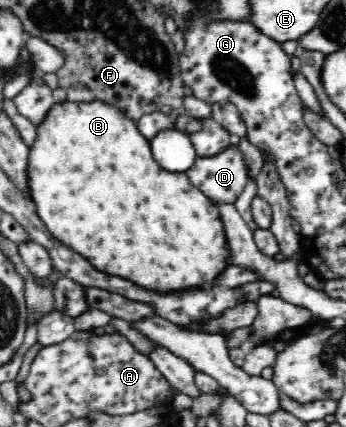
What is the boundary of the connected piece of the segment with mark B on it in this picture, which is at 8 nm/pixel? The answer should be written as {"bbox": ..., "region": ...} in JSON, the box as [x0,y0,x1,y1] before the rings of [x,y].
{"bbox":[27,99,229,292],"region":[[[95,99],[91,102],[71,102],[63,101],[55,103],[45,115],[43,122],[36,126],[36,137],[33,146],[30,146],[27,165],[27,184],[29,184],[30,200],[34,202],[36,214],[47,226],[50,233],[65,246],[69,246],[75,252],[83,254],[97,270],[117,274],[121,278],[133,280],[135,284],[149,288],[149,290],[159,290],[161,292],[173,292],[173,290],[183,290],[189,286],[205,286],[205,284],[215,284],[216,278],[228,266],[229,249],[227,249],[227,237],[223,227],[220,213],[215,204],[201,190],[193,186],[186,173],[175,173],[161,168],[161,165],[153,159],[151,143],[145,135],[139,132],[133,119],[127,118],[117,107]]]}

